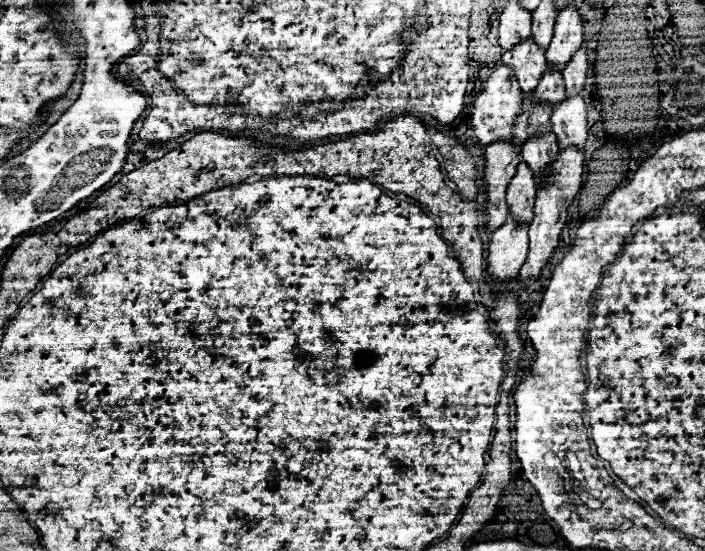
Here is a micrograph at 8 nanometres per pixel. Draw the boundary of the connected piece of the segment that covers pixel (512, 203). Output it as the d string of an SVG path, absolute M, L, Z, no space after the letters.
M520 162L516 174L508 186L508 206L510 218L518 224L530 224L534 218L534 200L536 200L536 184L532 172L526 162Z

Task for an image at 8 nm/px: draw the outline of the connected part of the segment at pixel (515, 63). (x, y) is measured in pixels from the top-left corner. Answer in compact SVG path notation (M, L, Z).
M532 38L528 42L520 42L520 46L504 52L502 64L506 64L514 72L514 78L518 80L522 94L532 94L534 88L538 86L542 74L546 72L544 50L540 50Z

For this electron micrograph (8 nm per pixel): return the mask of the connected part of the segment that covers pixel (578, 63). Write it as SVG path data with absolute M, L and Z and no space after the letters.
M580 48L580 50L572 56L572 62L568 62L568 66L562 70L568 98L578 96L578 94L580 94L580 90L584 88L586 70L588 70L588 62L586 62L586 48Z

